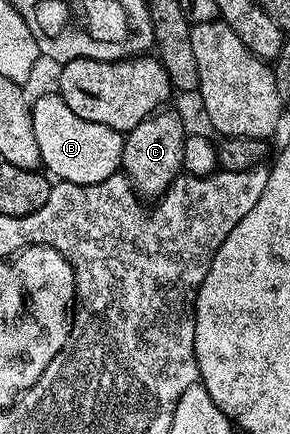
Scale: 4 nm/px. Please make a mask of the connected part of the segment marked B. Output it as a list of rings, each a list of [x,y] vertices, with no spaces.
[[[58,92],[42,95],[37,102],[31,103],[30,109],[40,161],[53,179],[89,186],[106,180],[120,170],[120,156],[124,147],[124,134],[121,131],[106,124],[94,124],[94,120],[82,120],[82,116],[70,112],[66,100],[62,100]]]

